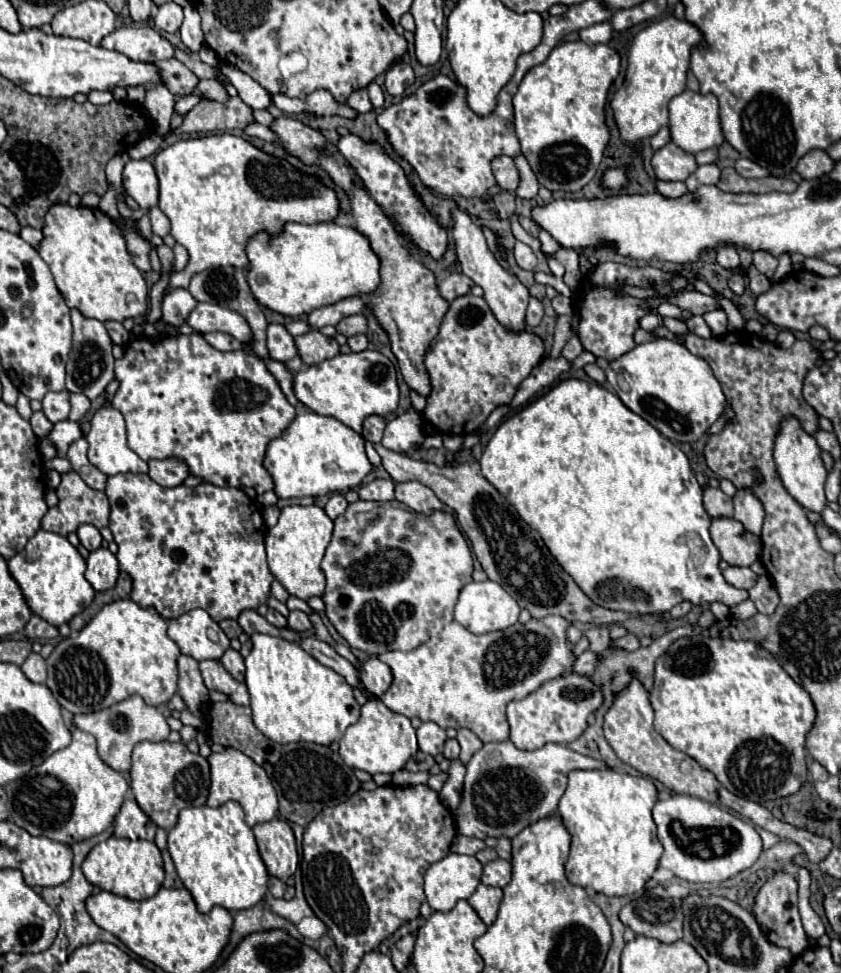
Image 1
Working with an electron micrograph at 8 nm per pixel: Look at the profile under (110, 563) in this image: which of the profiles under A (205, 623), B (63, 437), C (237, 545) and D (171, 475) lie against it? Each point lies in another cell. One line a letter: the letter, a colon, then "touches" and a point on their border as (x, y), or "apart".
A: apart
B: apart
C: touches (117, 561)
D: apart

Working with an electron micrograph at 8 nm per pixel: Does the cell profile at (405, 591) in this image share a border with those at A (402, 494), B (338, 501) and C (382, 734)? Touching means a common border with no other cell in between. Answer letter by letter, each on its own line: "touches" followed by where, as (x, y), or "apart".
A: touches (415, 510)
B: touches (342, 513)
C: apart

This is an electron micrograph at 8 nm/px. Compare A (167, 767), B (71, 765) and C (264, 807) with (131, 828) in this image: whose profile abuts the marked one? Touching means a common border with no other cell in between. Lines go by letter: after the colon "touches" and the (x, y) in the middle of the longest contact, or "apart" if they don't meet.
A: touches (143, 810)
B: touches (120, 806)
C: apart

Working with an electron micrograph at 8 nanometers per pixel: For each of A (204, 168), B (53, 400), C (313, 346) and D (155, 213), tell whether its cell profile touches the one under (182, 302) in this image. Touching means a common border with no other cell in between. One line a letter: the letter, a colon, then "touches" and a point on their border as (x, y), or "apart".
A: touches (177, 287)
B: apart
C: apart
D: apart

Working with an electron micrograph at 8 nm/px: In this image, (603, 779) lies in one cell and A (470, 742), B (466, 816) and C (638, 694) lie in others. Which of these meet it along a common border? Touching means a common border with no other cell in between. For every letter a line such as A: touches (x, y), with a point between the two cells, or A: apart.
A: apart
B: touches (566, 781)
C: touches (646, 776)

